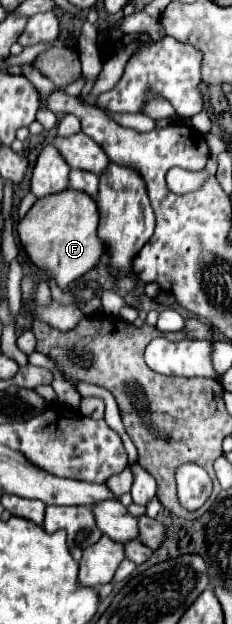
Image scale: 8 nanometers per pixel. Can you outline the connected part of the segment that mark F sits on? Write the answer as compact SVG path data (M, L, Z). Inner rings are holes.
M68 187L56 195L38 199L34 207L26 213L26 217L16 225L16 229L28 257L42 271L48 271L64 289L66 285L94 269L98 261L106 255L106 247L104 243L100 243L98 237L98 223L100 211L96 201L84 191Z

